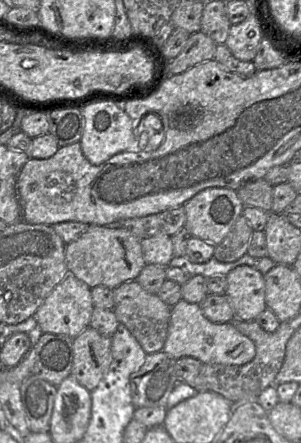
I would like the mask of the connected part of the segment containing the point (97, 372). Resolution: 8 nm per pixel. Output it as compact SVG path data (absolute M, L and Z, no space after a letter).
M88 327L73 338L71 375L88 391L94 390L111 363L111 337Z

